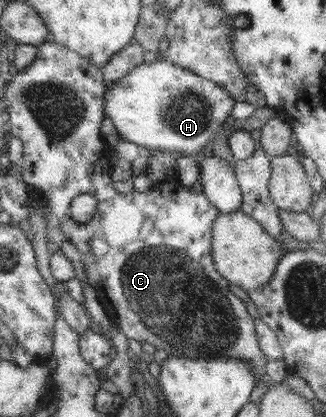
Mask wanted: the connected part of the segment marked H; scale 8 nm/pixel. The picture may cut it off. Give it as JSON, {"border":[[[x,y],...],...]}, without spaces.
{"border":[[[161,57],[154,62],[143,62],[118,79],[110,88],[107,86],[105,101],[106,117],[113,119],[113,124],[123,140],[136,143],[150,151],[173,150],[180,155],[201,153],[205,145],[221,130],[237,102],[223,85]]]}

